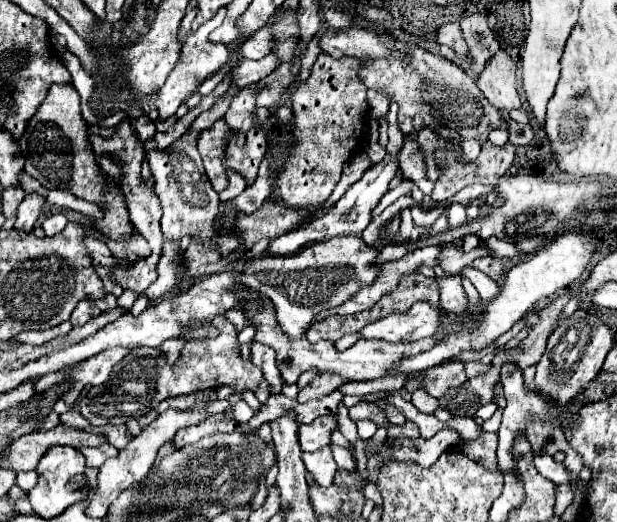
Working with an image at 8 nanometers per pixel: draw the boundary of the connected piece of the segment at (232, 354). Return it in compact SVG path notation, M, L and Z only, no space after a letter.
M224 316L214 318L214 326L220 330L220 334L210 340L186 342L182 358L174 366L164 364L158 348L136 348L114 366L114 372L106 384L92 386L88 390L86 398L80 402L80 414L94 426L124 424L126 420L144 416L162 400L178 394L192 394L196 390L208 390L212 386L230 386L234 392L254 392L262 380L262 370L240 356L236 326Z

